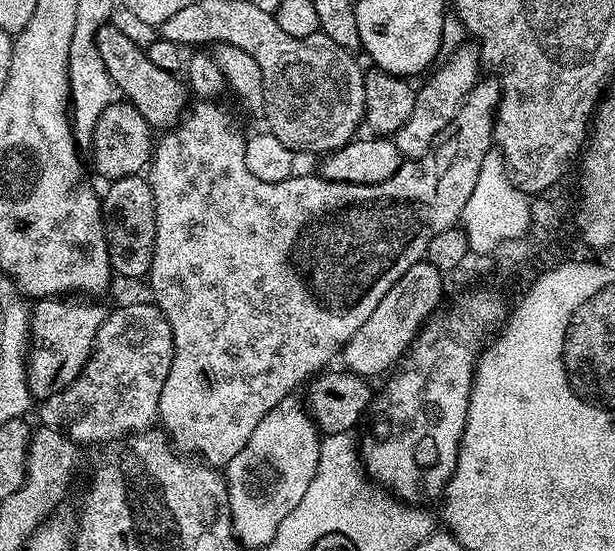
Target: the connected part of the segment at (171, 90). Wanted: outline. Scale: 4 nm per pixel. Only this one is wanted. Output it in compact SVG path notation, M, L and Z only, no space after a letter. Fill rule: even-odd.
M105 22L96 31L96 45L98 54L102 54L102 62L106 62L106 70L119 95L121 92L124 95L121 97L132 104L153 129L167 130L180 123L190 104L190 92L185 81L177 73L167 72L154 66L147 51L141 45L139 48L122 29L115 28L112 22Z

